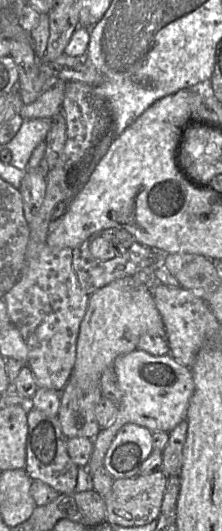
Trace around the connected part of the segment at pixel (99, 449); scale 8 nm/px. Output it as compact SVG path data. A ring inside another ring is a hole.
M136 349L118 356L112 368L118 379L122 401L117 407L115 419L107 427L101 428L94 439L92 455L86 466L90 476L104 465L106 452L123 425L133 423L151 432L170 433L186 419L189 401L194 391L191 369L177 362L170 354L153 356Z

